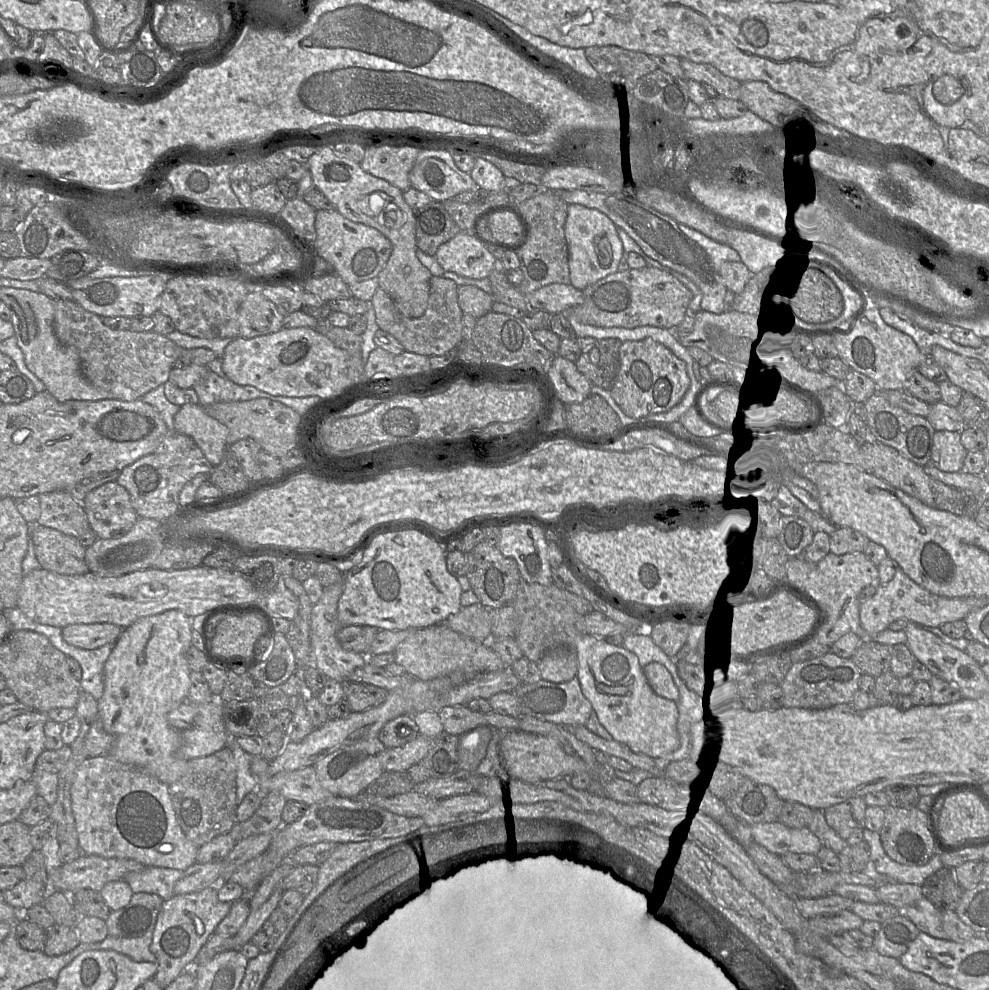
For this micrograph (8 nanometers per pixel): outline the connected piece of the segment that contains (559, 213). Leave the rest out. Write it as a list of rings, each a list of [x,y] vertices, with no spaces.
[[[541,190],[517,206],[529,225],[528,240],[517,252],[523,273],[518,290],[527,295],[552,283],[570,284],[568,249],[564,235],[567,204],[552,190]]]

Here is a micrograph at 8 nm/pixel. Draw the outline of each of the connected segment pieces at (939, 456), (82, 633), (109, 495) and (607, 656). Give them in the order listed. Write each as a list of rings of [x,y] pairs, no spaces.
[[[935,431],[930,464],[943,472],[962,471],[967,450],[961,444],[960,432]]]
[[[112,623],[71,624],[62,628],[62,636],[72,646],[93,650],[116,643],[123,630]]]
[[[116,481],[107,482],[84,498],[83,508],[90,528],[99,539],[117,538],[126,534],[139,518],[130,494]]]
[[[579,633],[574,639],[578,659],[578,673],[582,692],[590,701],[593,711],[613,739],[655,759],[678,748],[680,739],[677,729],[679,711],[677,702],[662,697],[651,688],[638,657],[623,646],[608,643],[605,638]]]

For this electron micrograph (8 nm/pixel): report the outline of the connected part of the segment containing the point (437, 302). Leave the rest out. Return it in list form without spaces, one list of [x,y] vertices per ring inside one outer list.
[[[432,276],[427,308],[419,318],[403,316],[396,308],[393,299],[378,287],[372,299],[376,323],[380,329],[394,336],[405,351],[425,356],[442,356],[455,349],[462,339],[463,312],[458,304],[458,285],[447,278]]]

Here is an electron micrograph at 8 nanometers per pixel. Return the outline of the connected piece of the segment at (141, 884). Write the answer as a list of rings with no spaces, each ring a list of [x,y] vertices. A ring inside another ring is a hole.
[[[145,867],[142,871],[129,872],[124,880],[134,893],[146,892],[159,895],[163,900],[173,897],[174,885],[183,871],[165,867]]]

